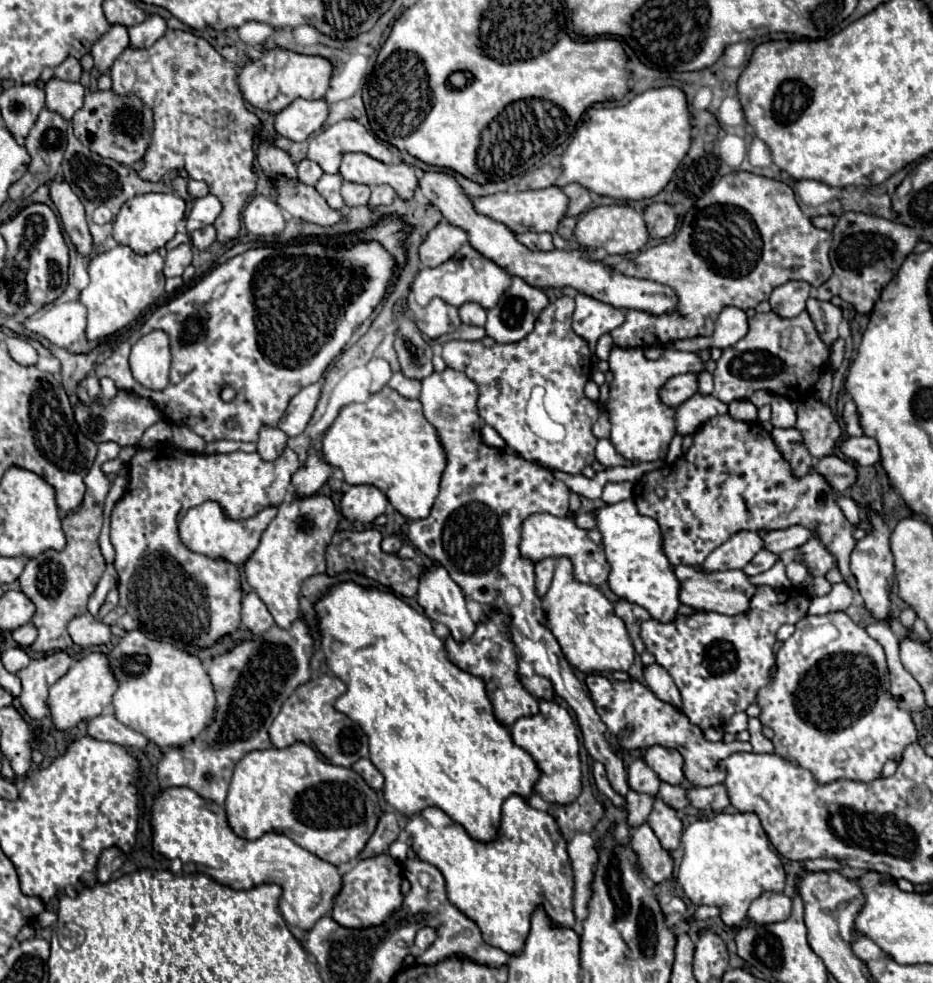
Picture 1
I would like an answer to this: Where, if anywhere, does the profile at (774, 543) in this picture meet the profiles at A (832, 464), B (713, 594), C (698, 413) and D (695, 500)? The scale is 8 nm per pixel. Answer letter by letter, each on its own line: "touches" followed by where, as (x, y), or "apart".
A: apart
B: apart
C: apart
D: touches (791, 526)

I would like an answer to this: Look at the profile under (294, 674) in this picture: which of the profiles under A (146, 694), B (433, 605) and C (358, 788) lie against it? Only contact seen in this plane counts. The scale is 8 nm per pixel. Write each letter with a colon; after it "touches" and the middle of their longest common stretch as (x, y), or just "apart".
A: touches (212, 715)
B: apart
C: touches (234, 769)

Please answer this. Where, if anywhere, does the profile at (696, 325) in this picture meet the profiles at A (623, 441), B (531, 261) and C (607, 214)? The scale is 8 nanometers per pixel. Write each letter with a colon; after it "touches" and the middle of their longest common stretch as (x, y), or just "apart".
A: touches (628, 347)
B: touches (661, 284)
C: touches (639, 250)

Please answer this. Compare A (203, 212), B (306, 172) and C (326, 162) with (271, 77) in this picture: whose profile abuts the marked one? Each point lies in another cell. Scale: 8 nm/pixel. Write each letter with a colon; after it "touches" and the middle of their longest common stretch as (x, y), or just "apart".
A: apart
B: apart
C: apart

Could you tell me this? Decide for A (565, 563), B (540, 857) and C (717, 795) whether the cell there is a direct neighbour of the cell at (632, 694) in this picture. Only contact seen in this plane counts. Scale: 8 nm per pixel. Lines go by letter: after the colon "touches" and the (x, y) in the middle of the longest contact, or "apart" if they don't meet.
A: touches (597, 673)
B: apart
C: touches (707, 786)

